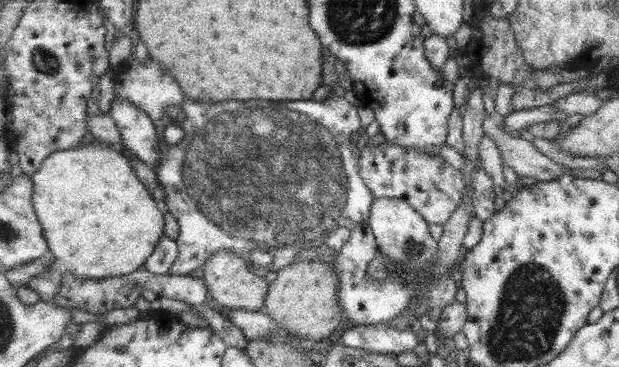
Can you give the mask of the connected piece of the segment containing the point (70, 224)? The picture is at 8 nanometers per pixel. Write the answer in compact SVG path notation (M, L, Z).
M93 142L53 153L47 157L42 168L31 175L34 206L45 230L50 253L62 262L67 271L96 280L132 274L146 264L162 239L165 233L165 210L159 208L154 194L142 182L130 161L122 155L120 148Z

